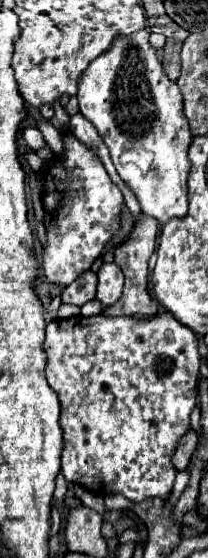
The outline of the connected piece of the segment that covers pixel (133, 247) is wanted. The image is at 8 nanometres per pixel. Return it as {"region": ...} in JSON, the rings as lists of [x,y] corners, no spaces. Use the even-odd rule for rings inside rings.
{"region":[[[141,213],[139,217],[135,217],[135,225],[133,231],[129,235],[129,239],[125,239],[117,249],[115,249],[115,263],[121,267],[121,271],[125,273],[125,289],[121,299],[107,307],[103,313],[105,315],[139,315],[139,317],[151,317],[157,313],[157,303],[149,297],[147,291],[147,261],[151,257],[151,253],[155,251],[155,239],[157,239],[157,231],[159,231],[159,223],[155,217]]]}

